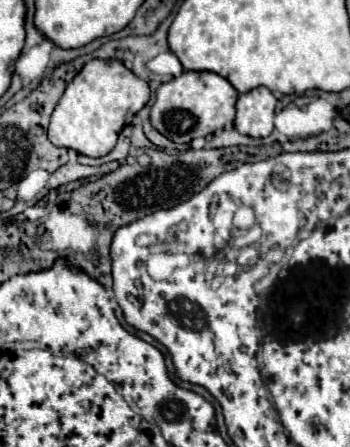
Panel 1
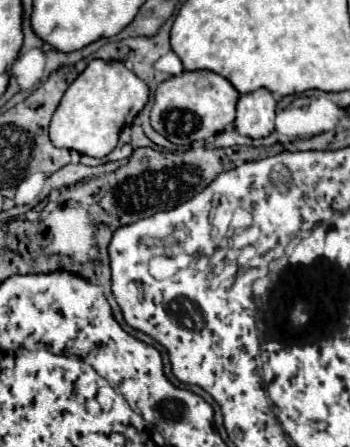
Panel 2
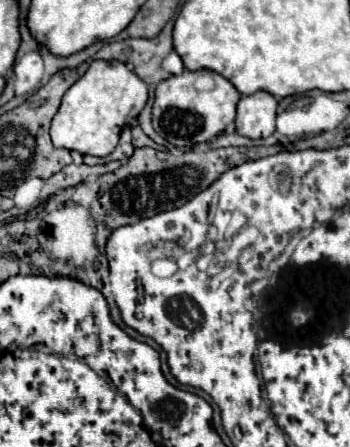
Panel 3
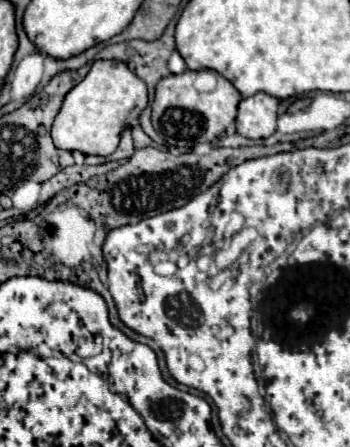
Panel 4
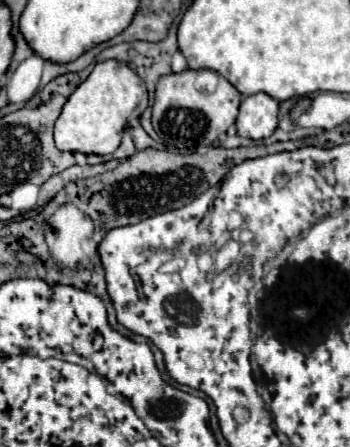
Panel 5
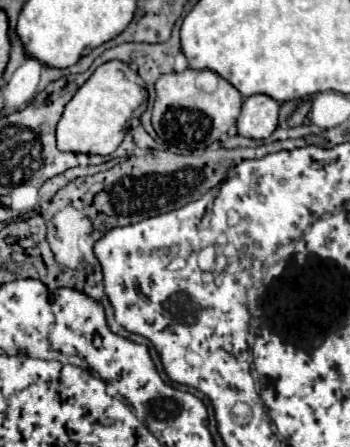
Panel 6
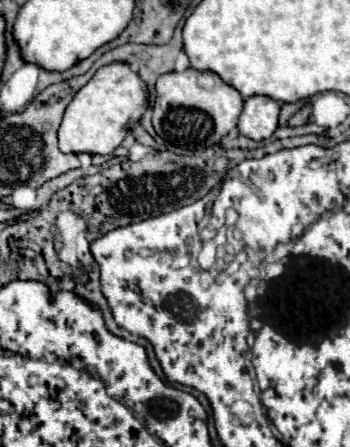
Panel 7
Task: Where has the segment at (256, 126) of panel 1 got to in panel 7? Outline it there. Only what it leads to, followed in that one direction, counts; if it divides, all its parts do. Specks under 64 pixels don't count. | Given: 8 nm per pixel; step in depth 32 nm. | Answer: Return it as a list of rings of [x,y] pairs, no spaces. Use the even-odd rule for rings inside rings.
[[[252,96],[244,102],[244,110],[238,122],[238,132],[256,142],[266,140],[278,128],[280,104],[268,96]]]

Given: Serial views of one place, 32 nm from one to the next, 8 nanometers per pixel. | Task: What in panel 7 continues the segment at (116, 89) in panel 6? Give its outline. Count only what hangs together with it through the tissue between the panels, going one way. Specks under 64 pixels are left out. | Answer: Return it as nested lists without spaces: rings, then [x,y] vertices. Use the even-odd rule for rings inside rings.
[[[124,62],[98,68],[94,78],[78,90],[64,112],[58,130],[60,150],[66,154],[112,154],[124,140],[130,124],[140,120],[148,108],[148,88],[144,80]]]

